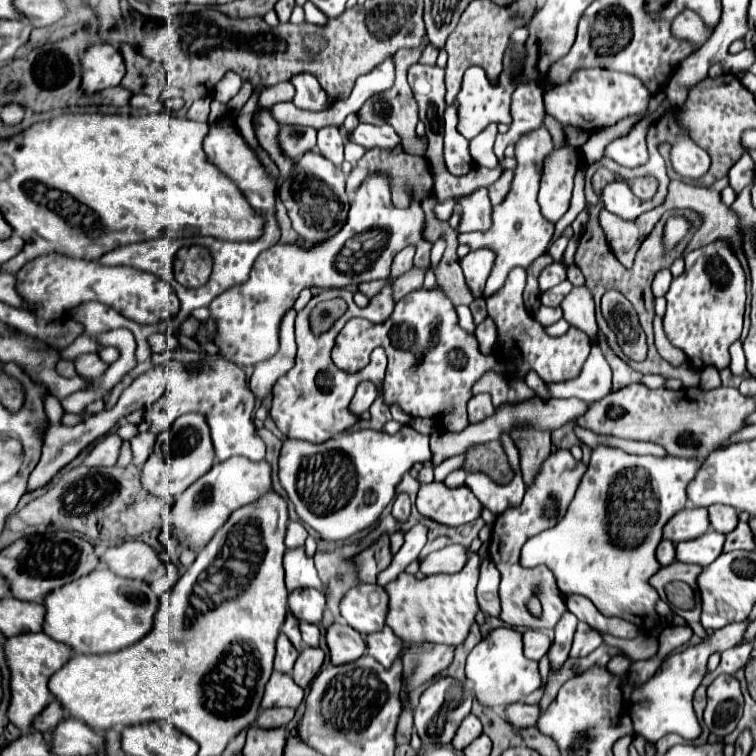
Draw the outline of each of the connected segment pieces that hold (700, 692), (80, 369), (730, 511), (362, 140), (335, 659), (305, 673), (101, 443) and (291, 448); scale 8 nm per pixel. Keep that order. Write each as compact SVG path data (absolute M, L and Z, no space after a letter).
M700 686L696 690L696 694L694 694L694 710L696 710L696 716L698 716L700 724L704 724L702 722L702 710L704 710L704 706L706 706L706 686Z
M90 354L90 356L78 356L74 360L74 366L76 366L76 372L88 382L88 380L94 380L98 376L102 376L108 368L106 362L100 360L98 354Z
M714 504L714 506L708 506L708 520L710 520L710 526L720 532L720 534L728 534L736 528L736 522L738 522L738 512L730 506L720 506L720 504Z
M358 124L354 130L346 130L340 126L340 134L346 142L354 142L366 150L370 148L394 148L401 144L400 137L389 124L382 126L370 126L370 124Z
M334 622L328 626L326 642L328 642L332 664L352 662L360 658L366 650L364 638L354 628L350 628L348 624L340 624L340 622Z
M304 648L294 664L292 678L301 688L308 688L312 678L318 674L320 666L324 662L324 652L320 648Z
M112 432L94 444L94 448L82 460L84 466L112 466L118 460L122 440Z
M402 426L392 436L376 430L358 430L322 444L286 440L280 452L278 476L302 522L312 526L322 540L344 540L370 528L380 518L412 464L432 460L429 439L429 435Z

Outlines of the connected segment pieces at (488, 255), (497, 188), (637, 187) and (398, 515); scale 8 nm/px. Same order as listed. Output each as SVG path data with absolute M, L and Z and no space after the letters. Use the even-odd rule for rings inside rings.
M472 250L468 256L460 260L468 286L476 286L474 298L480 298L482 286L486 284L486 278L492 270L492 262L494 262L494 254L490 250Z
M506 170L506 172L502 172L502 176L494 184L488 186L488 196L490 196L492 204L500 204L506 198L510 182L512 182L512 170Z
M648 176L639 177L628 182L630 188L637 197L642 200L651 199L656 192L656 182ZM654 184L654 186L652 186Z
M398 494L394 500L394 508L392 508L392 516L404 524L410 518L410 498L406 494Z

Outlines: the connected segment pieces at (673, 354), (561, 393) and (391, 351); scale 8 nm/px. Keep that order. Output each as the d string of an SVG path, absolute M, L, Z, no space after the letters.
M660 300L660 314L656 314L656 316L654 316L654 322L652 322L652 324L654 324L654 346L656 346L658 354L660 354L666 362L670 362L672 366L676 366L676 364L678 364L678 350L666 340L666 334L664 334L664 328L662 328L664 306L666 306L666 302Z
M598 338L590 340L590 356L582 366L582 372L578 378L560 382L556 386L548 386L552 392L552 398L580 398L587 404L597 401L612 394L612 370L606 362L606 358L600 352Z
M418 290L400 300L392 318L376 324L378 346L386 350L388 372L384 380L384 402L400 404L412 418L436 418L448 432L462 432L468 426L466 404L472 398L472 386L482 374L494 370L504 374L504 364L496 352L484 356L478 341L458 326L458 316L440 294L434 290Z

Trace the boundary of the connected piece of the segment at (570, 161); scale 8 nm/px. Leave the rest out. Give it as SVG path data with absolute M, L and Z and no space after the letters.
M574 146L556 148L544 160L544 174L540 182L538 204L542 208L542 214L550 222L558 222L570 206L572 180L578 170L578 164L580 164L580 156Z

